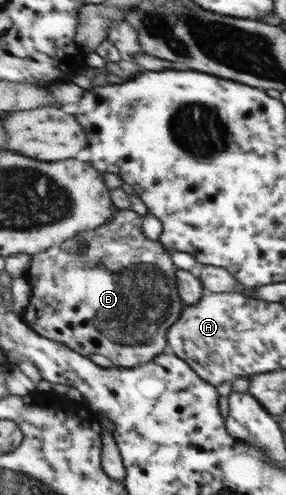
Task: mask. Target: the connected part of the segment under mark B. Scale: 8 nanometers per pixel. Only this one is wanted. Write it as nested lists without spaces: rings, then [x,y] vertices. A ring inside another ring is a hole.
[[[118,209],[111,221],[91,231],[82,231],[79,237],[68,239],[58,245],[51,246],[48,250],[33,255],[27,277],[33,286],[33,297],[23,318],[36,332],[50,340],[65,344],[68,348],[89,357],[90,354],[101,354],[108,358],[116,367],[134,368],[141,364],[158,359],[169,342],[167,332],[182,316],[186,304],[179,293],[179,280],[176,276],[176,263],[172,260],[171,251],[159,240],[149,240],[142,232],[142,217],[132,209]]]

